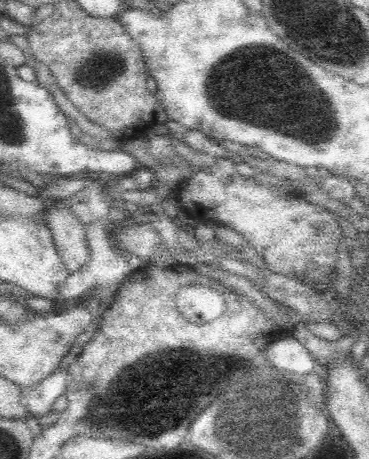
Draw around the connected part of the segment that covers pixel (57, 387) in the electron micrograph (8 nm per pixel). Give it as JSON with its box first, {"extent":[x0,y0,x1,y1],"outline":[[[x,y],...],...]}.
{"extent":[20,367,68,417],"outline":[[[60,367],[38,385],[22,389],[20,403],[30,411],[32,417],[44,417],[54,413],[54,401],[66,393],[66,375],[68,371]]]}

